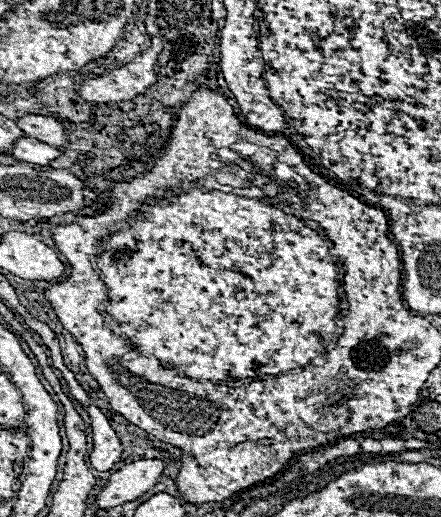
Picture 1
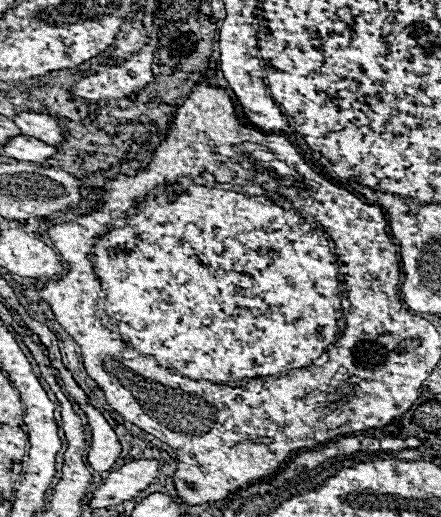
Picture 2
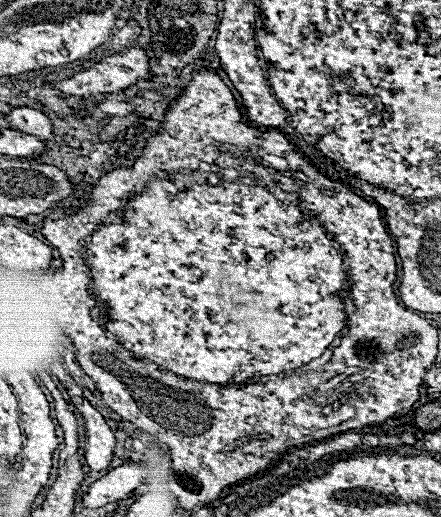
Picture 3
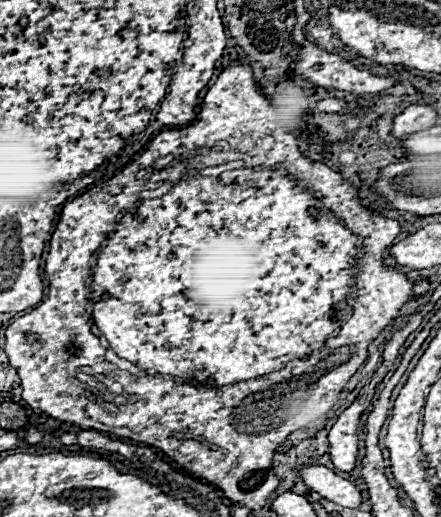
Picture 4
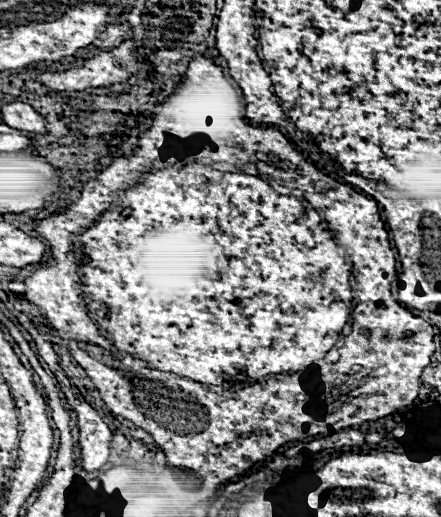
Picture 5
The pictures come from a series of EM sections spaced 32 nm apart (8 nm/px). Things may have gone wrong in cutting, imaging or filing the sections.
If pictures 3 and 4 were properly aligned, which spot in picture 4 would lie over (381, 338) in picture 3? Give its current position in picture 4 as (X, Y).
(59, 338)

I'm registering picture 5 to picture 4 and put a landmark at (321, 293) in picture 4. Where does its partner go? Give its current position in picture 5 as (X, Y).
(119, 293)

